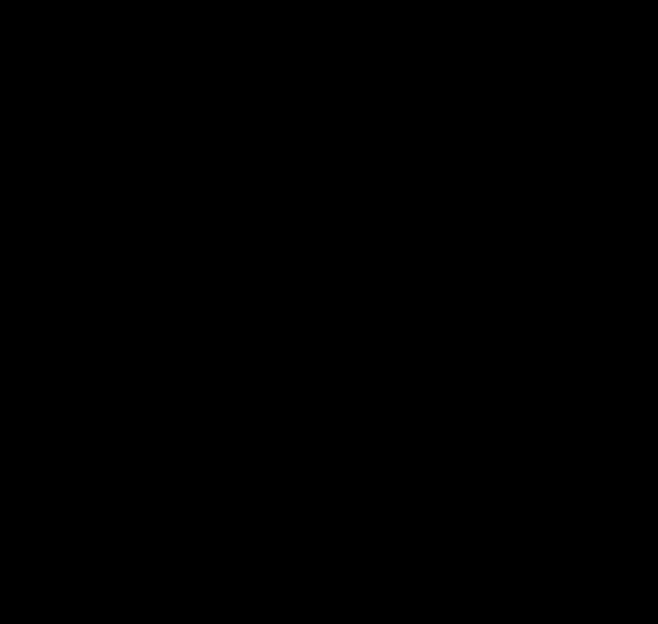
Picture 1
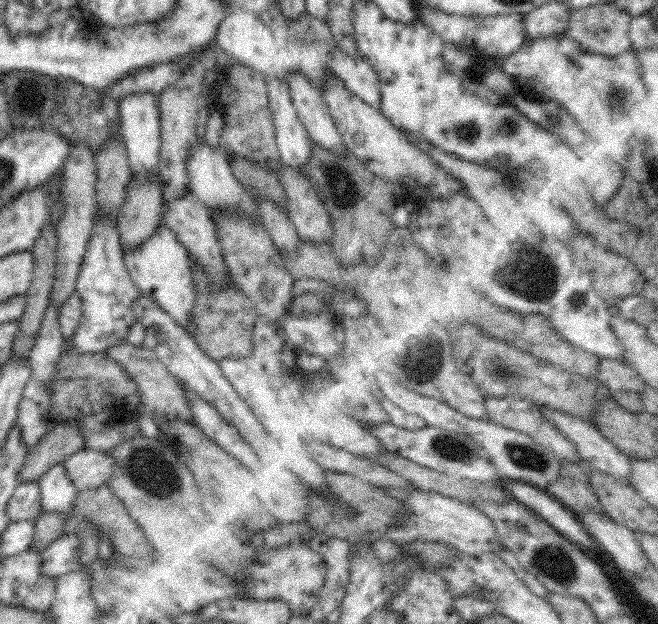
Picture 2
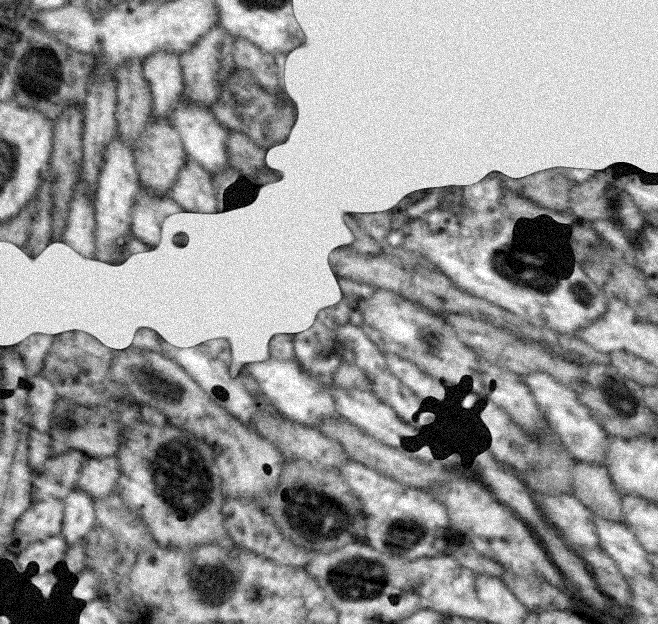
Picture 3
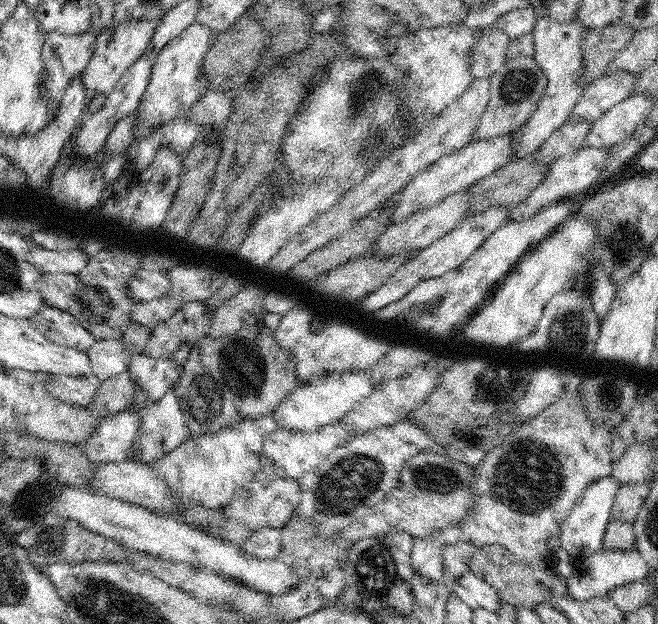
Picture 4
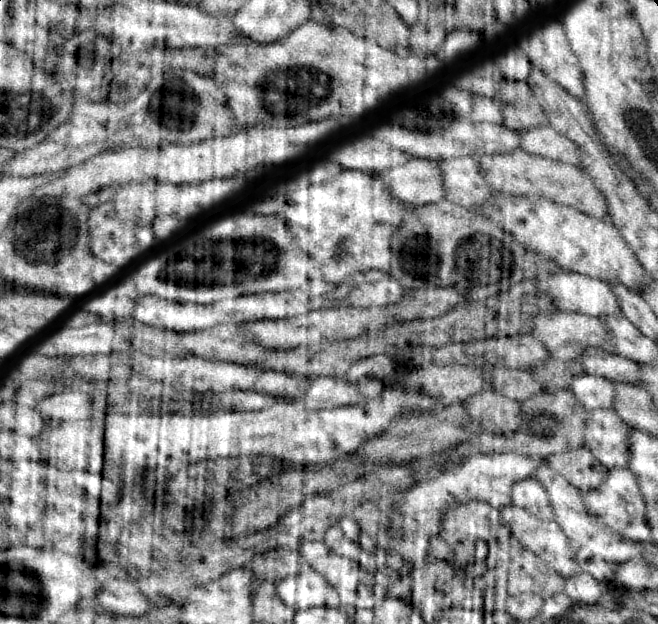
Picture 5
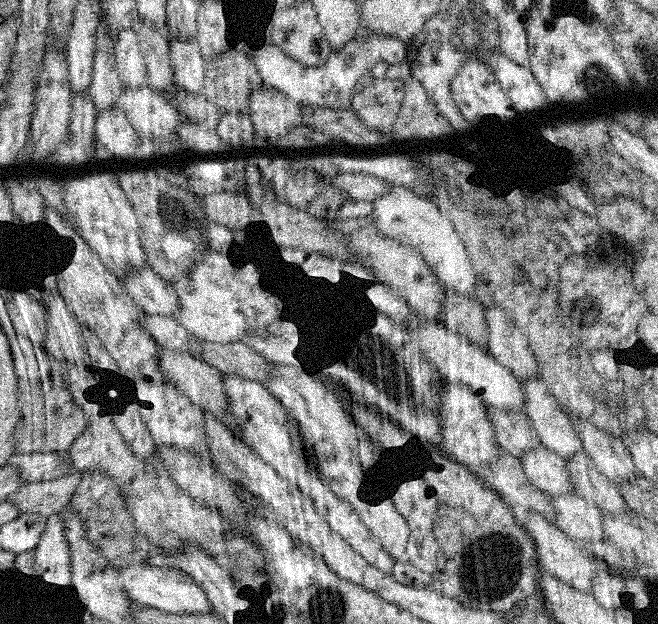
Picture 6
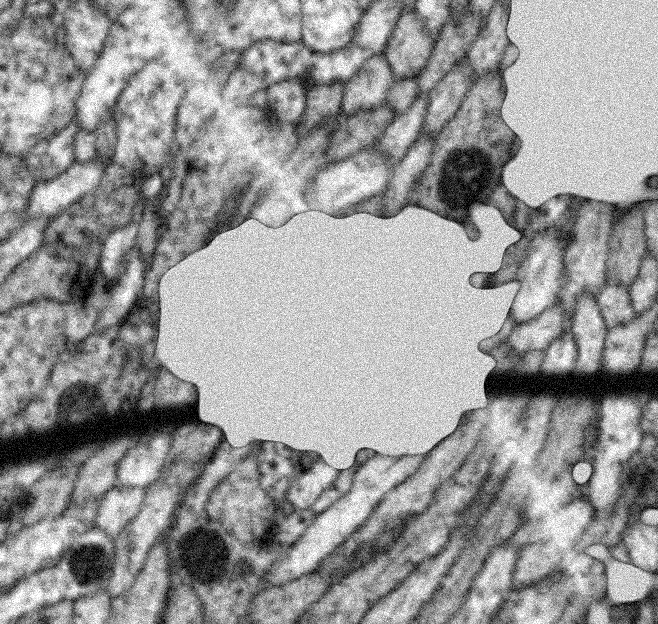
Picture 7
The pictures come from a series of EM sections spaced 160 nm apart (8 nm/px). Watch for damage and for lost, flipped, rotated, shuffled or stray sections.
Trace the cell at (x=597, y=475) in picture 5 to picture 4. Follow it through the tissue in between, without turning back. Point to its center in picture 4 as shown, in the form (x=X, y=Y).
(x=58, y=289)

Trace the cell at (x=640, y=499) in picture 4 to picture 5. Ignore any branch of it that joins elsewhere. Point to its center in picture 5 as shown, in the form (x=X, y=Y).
(x=216, y=3)

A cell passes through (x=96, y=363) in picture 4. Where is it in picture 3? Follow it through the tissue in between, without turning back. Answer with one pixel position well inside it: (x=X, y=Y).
(x=205, y=140)

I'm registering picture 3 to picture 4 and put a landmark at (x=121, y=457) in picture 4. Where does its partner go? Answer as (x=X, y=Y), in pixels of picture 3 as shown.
(x=101, y=141)

